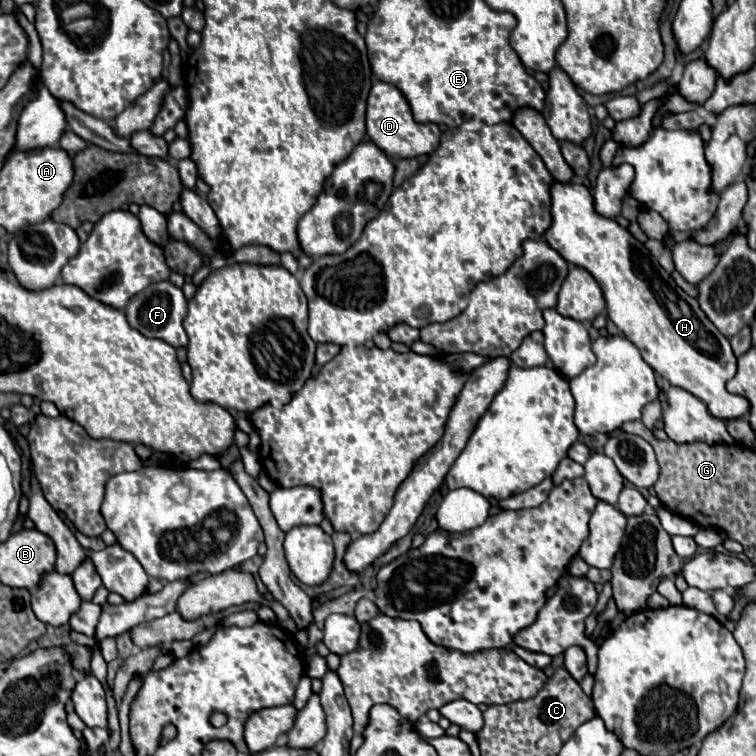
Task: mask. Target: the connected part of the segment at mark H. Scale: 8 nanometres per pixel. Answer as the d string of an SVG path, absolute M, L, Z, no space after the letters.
M555 182L551 186L551 202L553 224L545 232L547 244L569 264L591 272L603 290L609 318L641 348L643 360L671 386L683 388L705 402L715 418L737 420L747 416L751 410L749 400L727 392L727 382L737 370L729 338L713 328L697 300L675 286L671 274L623 226L611 218L597 216L593 196L585 186Z

